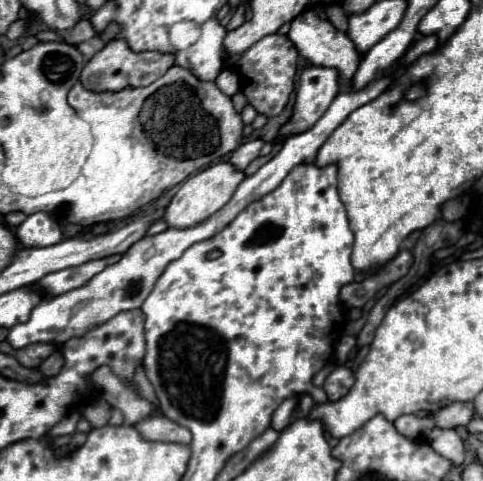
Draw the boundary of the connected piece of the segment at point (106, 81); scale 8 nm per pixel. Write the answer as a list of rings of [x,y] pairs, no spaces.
[[[114,39],[106,43],[102,51],[98,51],[82,69],[80,83],[96,93],[102,91],[112,91],[116,93],[118,89],[128,89],[128,87],[146,87],[154,83],[158,77],[162,77],[174,63],[172,55],[158,53],[158,51],[144,51],[144,53],[134,53],[122,39]]]

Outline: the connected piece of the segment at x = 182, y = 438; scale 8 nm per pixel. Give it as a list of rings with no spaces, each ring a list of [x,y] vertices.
[[[146,417],[134,425],[138,433],[142,433],[144,439],[148,441],[172,441],[172,443],[190,443],[190,431],[186,427],[180,427],[178,423],[170,421],[168,417]]]

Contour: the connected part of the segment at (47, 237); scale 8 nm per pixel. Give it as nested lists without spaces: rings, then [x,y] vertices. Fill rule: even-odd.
[[[34,213],[16,229],[16,235],[24,247],[50,247],[62,241],[62,231],[48,213]]]

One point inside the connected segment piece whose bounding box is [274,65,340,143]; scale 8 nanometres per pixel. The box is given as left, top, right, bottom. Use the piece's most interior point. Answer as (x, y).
(318, 86)

